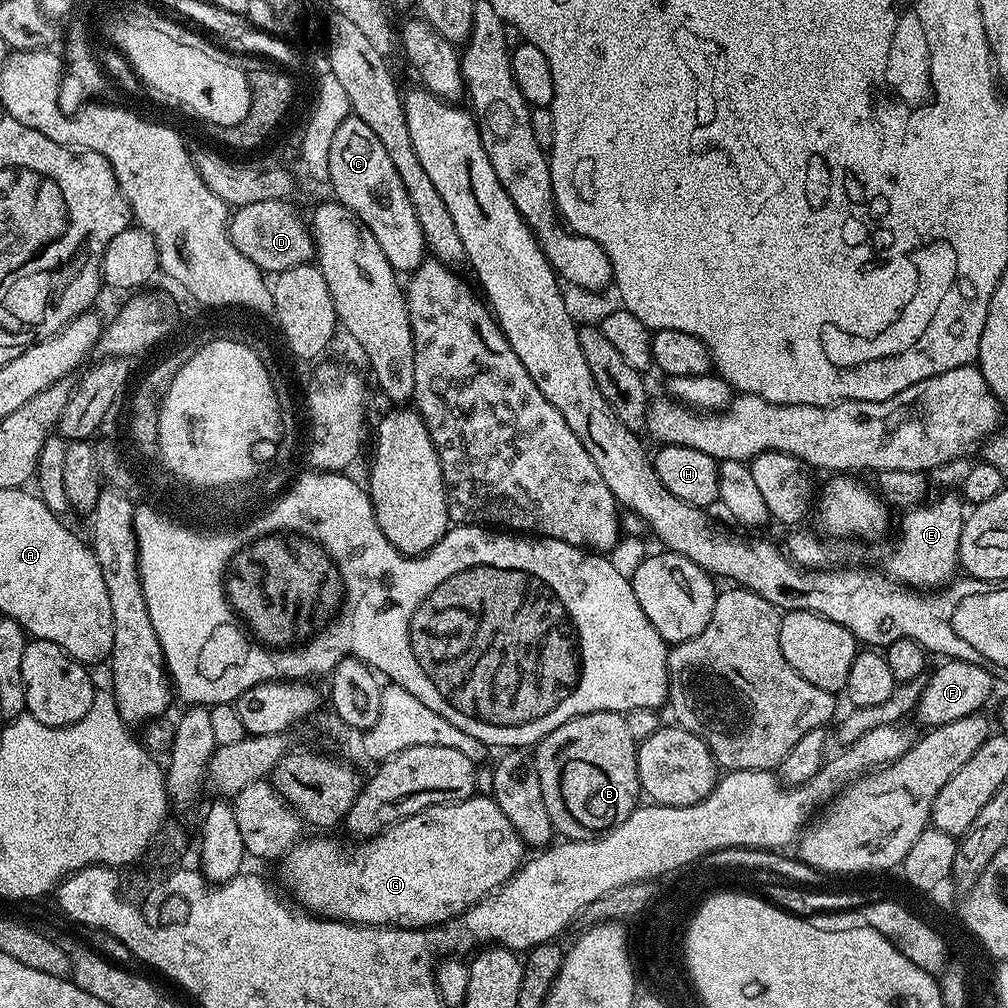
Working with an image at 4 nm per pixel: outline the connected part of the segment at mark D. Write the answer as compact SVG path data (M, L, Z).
M287 199L250 202L250 206L235 209L228 222L228 236L234 242L234 246L238 246L238 250L242 250L242 254L246 254L246 258L250 258L250 262L254 262L254 266L258 266L265 274L285 272L299 264L309 263L316 254L316 244L312 240L309 221L305 217L303 220L299 210L291 208L288 203Z

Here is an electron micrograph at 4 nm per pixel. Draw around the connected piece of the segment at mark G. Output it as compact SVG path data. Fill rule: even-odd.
M474 794L470 798L459 800L453 804L435 804L430 806L418 814L400 820L397 824L391 824L379 836L357 843L360 845L353 850L352 856L338 841L331 840L328 836L331 835L316 834L313 840L301 839L288 849L282 860L282 863L284 863L284 884L286 887L292 888L293 894L296 895L297 901L295 900L295 903L301 909L307 910L317 917L326 920L342 920L345 924L363 924L374 928L418 928L423 930L433 926L443 926L459 918L468 908L473 908L479 900L484 899L486 896L491 896L497 888L508 883L508 879L519 871L520 865L526 859L526 853L524 853L526 852L525 843L520 839L514 826L511 825L510 819L499 809L491 795Z

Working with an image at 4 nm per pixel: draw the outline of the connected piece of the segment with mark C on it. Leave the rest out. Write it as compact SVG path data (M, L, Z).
M349 115L338 126L330 144L327 180L330 180L337 203L348 208L365 228L374 234L387 261L399 273L411 274L426 258L422 226L418 226L410 194L398 178L398 170L383 149L374 130L356 116Z

